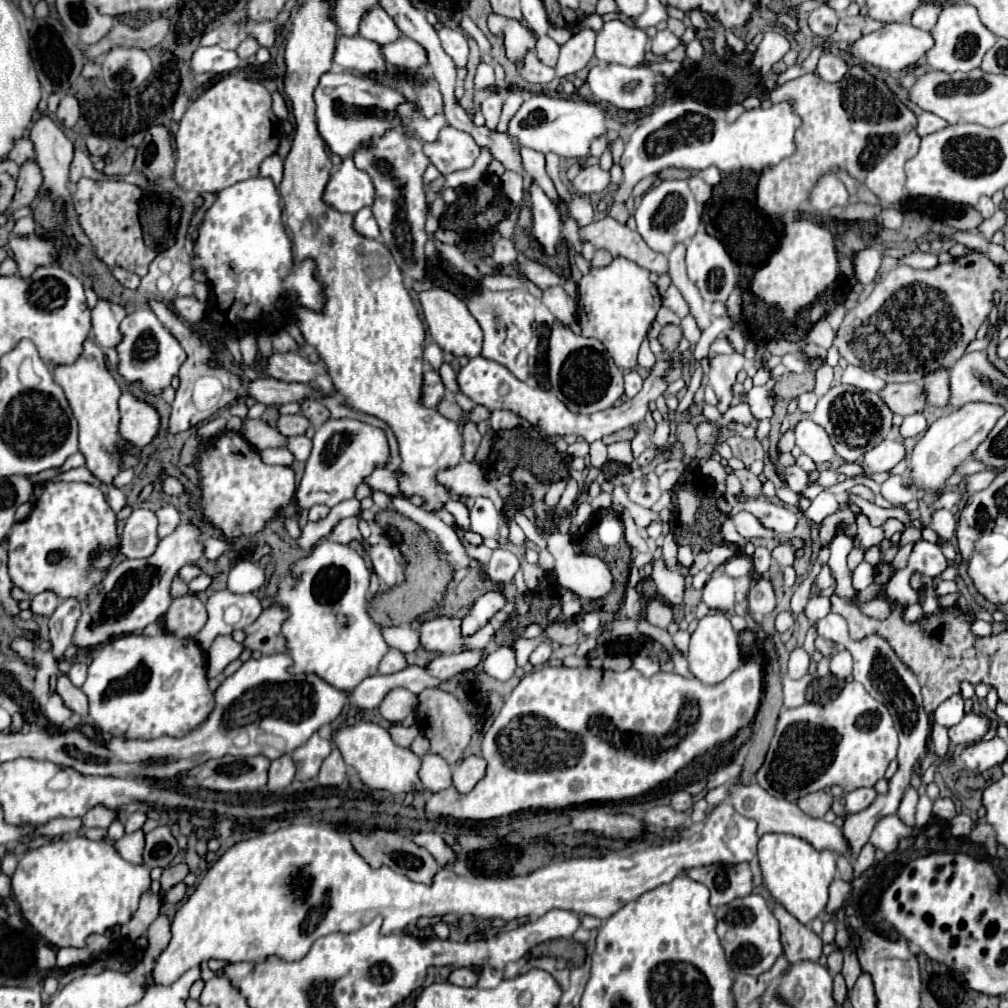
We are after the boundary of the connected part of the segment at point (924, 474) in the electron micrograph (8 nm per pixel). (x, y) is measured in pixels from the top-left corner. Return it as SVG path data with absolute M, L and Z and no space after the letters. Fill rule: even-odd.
M970 402L940 420L936 420L924 434L924 438L916 444L908 474L912 478L910 488L924 488L924 490L938 490L944 486L944 482L954 474L954 468L972 456L972 452L978 448L978 444L988 436L988 432L994 428L998 418L1004 414L1004 406L994 406L988 402Z

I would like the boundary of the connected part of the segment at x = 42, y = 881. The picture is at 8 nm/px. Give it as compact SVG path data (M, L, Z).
M76 836L70 840L56 840L22 854L12 876L12 894L20 904L22 916L54 948L86 948L86 940L92 934L104 934L104 930L112 926L126 924L138 908L141 894L150 884L150 870L143 865L126 862L110 840L94 842L86 836Z

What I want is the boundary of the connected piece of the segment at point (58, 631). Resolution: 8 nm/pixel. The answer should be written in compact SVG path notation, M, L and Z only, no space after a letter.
M62 600L58 604L58 608L54 610L54 614L50 616L50 642L52 642L52 652L56 662L64 660L64 652L66 648L72 644L72 636L74 636L74 626L78 624L82 606L78 600Z

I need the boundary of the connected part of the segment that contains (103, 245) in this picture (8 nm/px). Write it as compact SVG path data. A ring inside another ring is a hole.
M82 178L78 182L74 194L74 210L78 214L84 234L94 244L98 258L108 266L120 266L138 274L140 278L148 274L148 266L156 258L154 250L144 246L142 228L138 226L138 198L142 194L142 188L122 180L96 182L88 178Z

